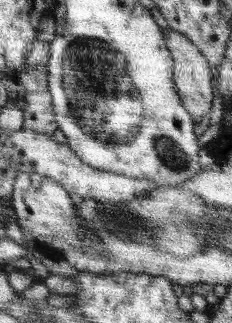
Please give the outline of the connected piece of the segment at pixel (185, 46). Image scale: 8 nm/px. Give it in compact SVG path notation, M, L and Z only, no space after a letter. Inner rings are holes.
M167 27L163 29L163 35L173 60L173 81L177 93L180 95L184 108L191 114L194 122L199 122L202 116L210 115L212 100L214 100L215 95L214 74L204 55L183 34Z

